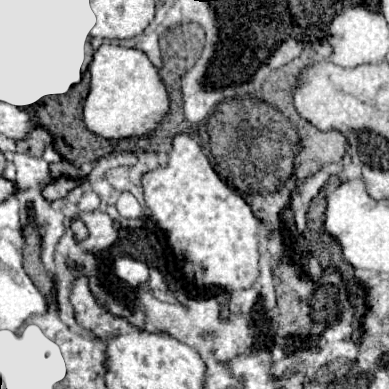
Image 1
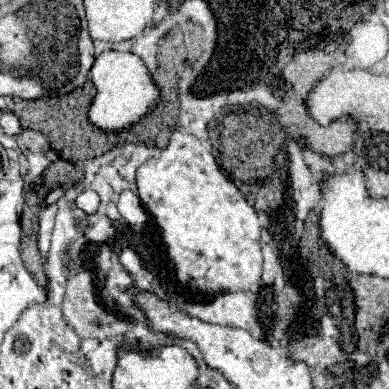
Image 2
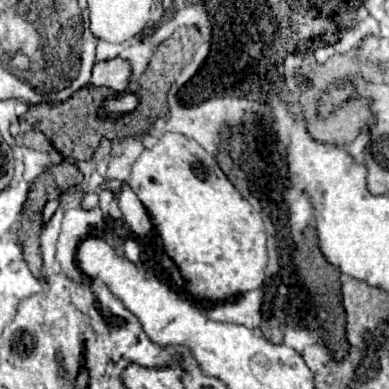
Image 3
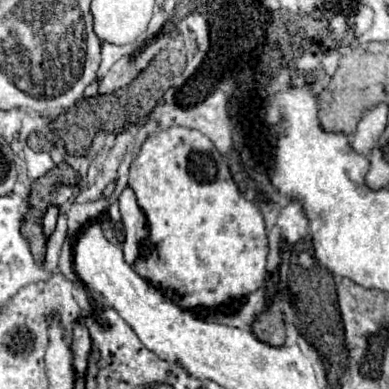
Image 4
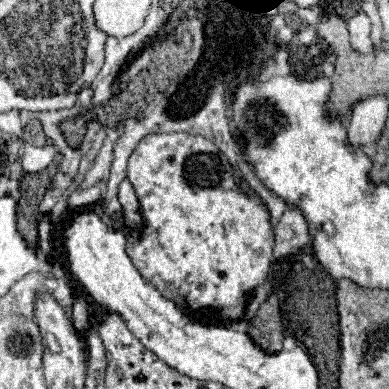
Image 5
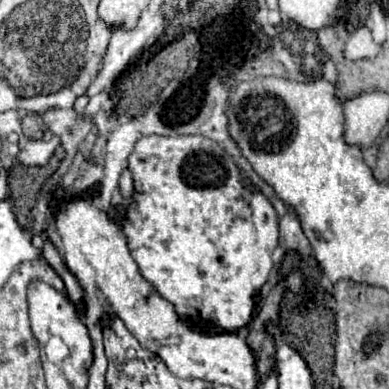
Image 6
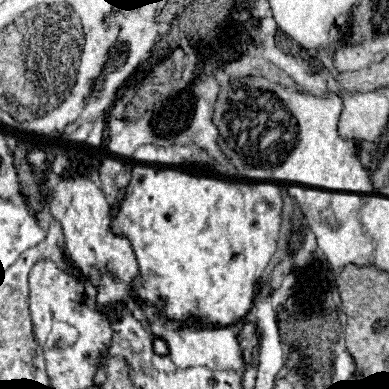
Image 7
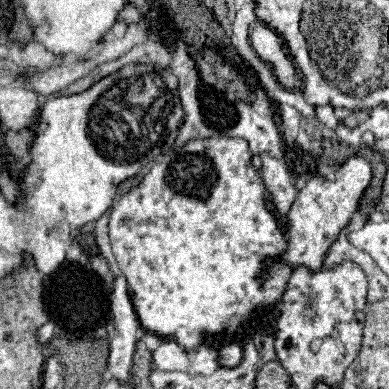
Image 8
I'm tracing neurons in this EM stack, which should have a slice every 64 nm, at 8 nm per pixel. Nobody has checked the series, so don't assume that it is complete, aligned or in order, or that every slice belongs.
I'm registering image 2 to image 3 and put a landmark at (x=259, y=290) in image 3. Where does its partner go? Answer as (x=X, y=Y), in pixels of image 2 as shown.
(x=257, y=291)

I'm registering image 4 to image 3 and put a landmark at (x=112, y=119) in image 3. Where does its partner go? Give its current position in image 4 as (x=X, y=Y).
(x=115, y=118)

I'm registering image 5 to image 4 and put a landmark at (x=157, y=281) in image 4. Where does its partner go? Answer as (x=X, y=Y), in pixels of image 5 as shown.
(x=157, y=274)

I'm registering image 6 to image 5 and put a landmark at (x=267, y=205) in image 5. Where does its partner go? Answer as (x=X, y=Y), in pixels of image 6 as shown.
(x=269, y=205)

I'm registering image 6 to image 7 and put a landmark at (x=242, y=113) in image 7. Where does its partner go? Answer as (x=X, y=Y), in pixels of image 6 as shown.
(x=245, y=106)

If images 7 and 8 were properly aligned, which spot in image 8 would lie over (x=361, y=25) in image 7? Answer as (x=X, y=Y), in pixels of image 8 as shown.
(x=21, y=16)

